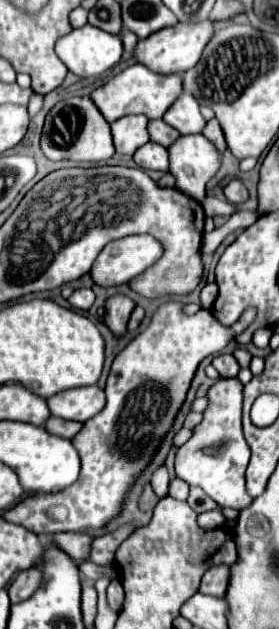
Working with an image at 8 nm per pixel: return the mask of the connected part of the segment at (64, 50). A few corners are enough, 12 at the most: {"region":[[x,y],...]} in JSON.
{"region":[[93,25],[55,43],[79,77],[97,77],[119,63],[119,35]]}

